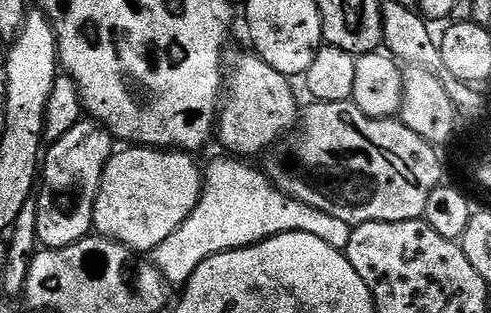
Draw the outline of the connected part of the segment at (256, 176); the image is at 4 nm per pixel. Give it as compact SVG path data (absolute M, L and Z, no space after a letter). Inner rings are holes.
M222 155L202 175L202 194L188 219L152 251L154 266L164 275L167 286L185 286L192 279L196 267L217 253L243 249L281 233L307 233L324 239L328 247L346 250L350 242L351 225L328 211L308 207L300 199L288 197L266 177L265 172L253 169L253 164L234 155Z

